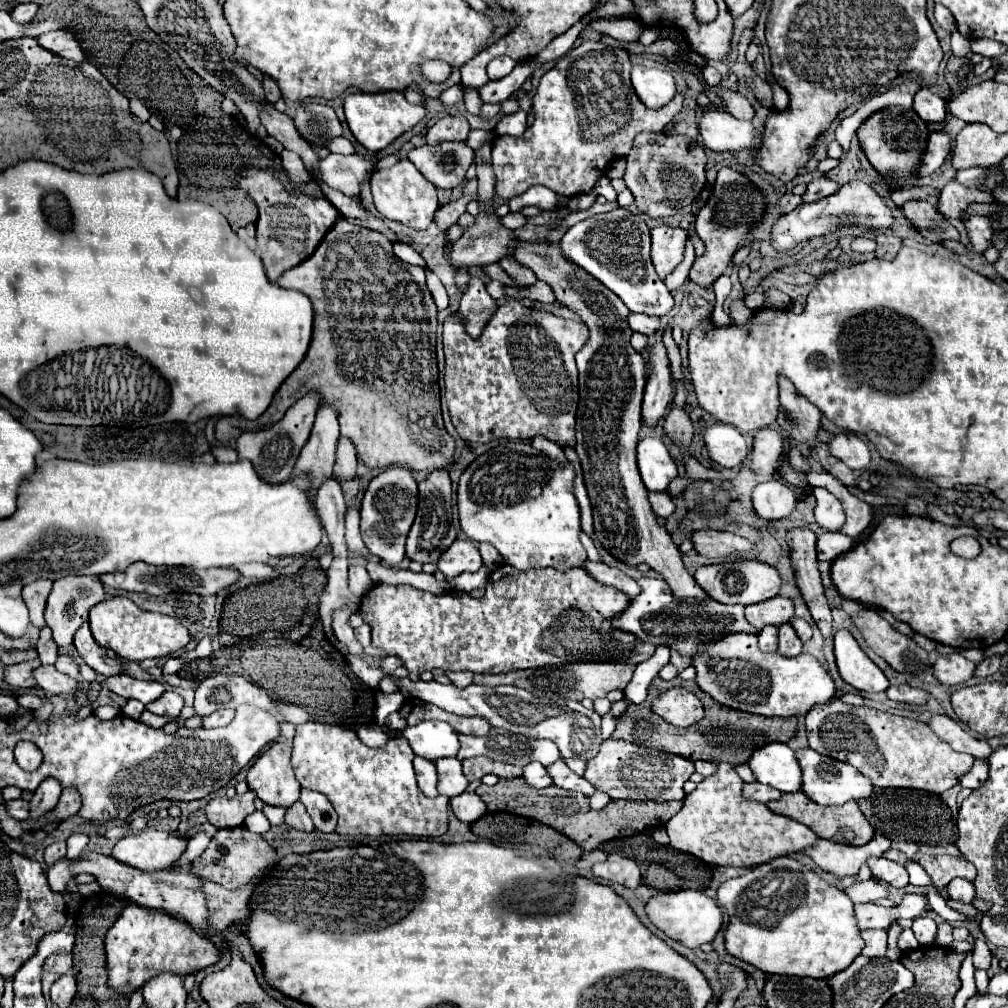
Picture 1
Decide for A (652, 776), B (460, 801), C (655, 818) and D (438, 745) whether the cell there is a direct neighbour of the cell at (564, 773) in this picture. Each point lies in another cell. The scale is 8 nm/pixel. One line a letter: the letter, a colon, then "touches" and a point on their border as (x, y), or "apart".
A: touches (589, 783)
B: apart
C: touches (571, 790)
D: apart

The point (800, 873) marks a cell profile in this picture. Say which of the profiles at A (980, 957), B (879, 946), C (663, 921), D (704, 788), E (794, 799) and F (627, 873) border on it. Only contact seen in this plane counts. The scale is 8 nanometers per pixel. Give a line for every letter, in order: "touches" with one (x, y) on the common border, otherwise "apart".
A: apart
B: touches (863, 942)
C: touches (722, 912)
D: touches (771, 860)
E: apart
F: apart

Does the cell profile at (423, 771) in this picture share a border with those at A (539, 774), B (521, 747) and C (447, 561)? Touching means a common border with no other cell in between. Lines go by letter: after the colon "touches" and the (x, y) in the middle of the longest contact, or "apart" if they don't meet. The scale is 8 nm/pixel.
A: apart
B: apart
C: apart

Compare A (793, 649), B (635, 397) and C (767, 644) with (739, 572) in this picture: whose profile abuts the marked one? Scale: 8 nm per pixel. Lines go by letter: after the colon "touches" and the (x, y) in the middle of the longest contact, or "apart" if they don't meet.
A: apart
B: touches (700, 586)
C: apart

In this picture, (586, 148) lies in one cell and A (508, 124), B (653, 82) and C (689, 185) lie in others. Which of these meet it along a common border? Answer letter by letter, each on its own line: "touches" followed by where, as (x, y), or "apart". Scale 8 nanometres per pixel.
A: touches (511, 135)
B: touches (639, 97)
C: touches (640, 133)

